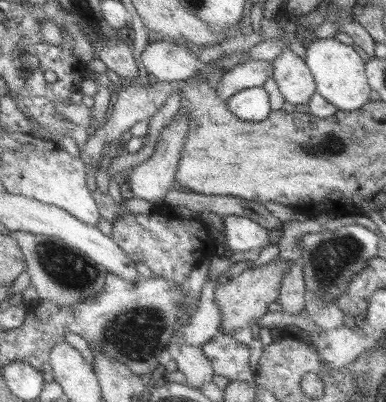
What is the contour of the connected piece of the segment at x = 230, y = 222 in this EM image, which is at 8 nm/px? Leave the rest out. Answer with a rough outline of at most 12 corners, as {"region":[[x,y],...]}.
{"region":[[241,216],[223,220],[231,253],[262,250],[269,231]]}

